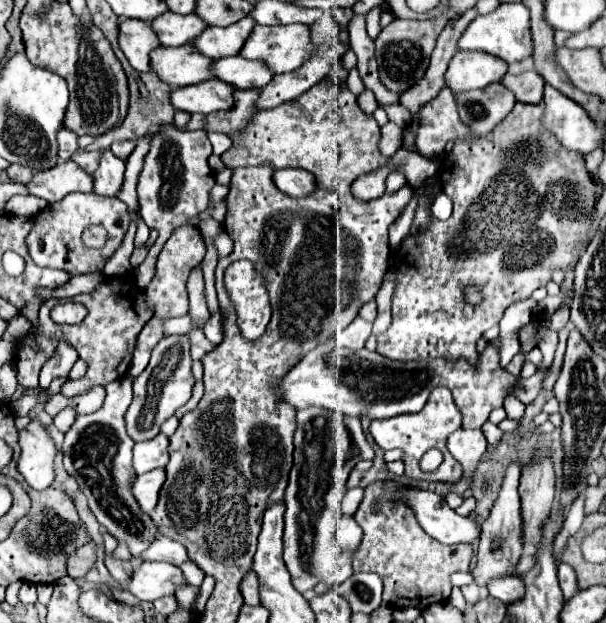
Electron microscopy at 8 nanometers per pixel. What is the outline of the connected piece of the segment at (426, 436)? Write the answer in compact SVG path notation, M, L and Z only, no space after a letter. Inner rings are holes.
M434 388L430 392L430 398L428 398L426 406L420 412L408 414L408 416L394 416L392 420L372 420L370 434L382 450L390 450L390 448L404 450L404 472L410 478L438 480L438 482L458 482L460 476L462 476L462 466L452 456L446 456L448 454L446 452L446 438L454 430L458 430L460 426L462 426L462 414L456 408L454 398L448 392L448 388ZM430 448L438 448L438 450L444 452L443 462L438 466L436 472L424 472L418 468L418 462L420 462L422 454Z

